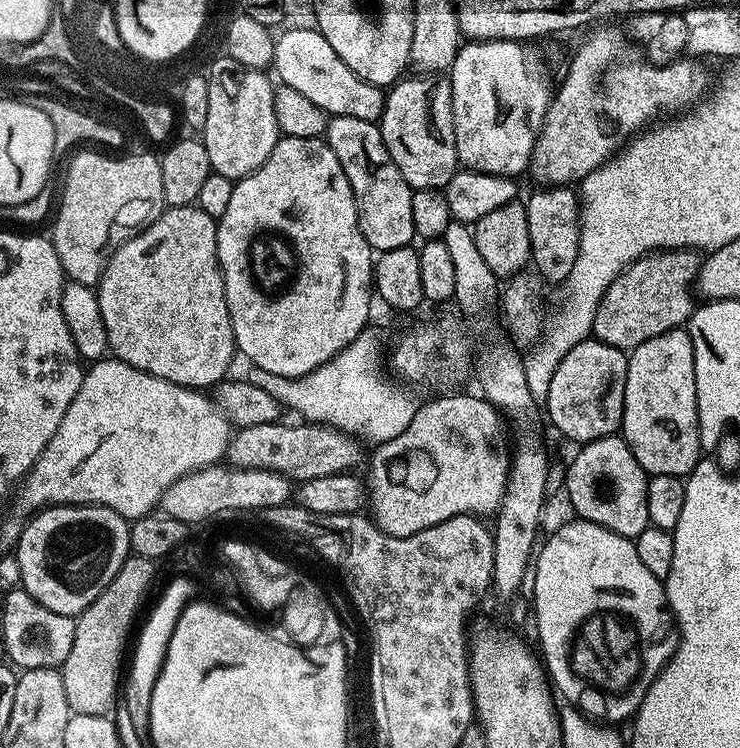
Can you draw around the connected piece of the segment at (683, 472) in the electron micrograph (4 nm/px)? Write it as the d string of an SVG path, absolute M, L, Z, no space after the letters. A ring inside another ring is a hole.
M683 327L671 328L666 334L658 334L658 338L650 338L650 342L642 342L642 346L631 349L626 370L622 435L634 458L638 458L649 476L670 474L686 478L702 459L698 406L694 390L694 346L690 342L690 334Z

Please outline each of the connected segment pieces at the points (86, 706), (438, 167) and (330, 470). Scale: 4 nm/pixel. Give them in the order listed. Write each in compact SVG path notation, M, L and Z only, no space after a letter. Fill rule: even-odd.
M129 555L124 561L124 565L114 574L110 586L98 594L91 606L89 606L79 616L75 617L76 630L74 632L74 646L70 646L70 654L66 654L66 662L62 666L64 674L64 685L66 686L66 702L69 713L81 716L90 714L91 716L108 716L111 708L118 704L118 693L122 688L122 668L120 663L125 663L124 647L129 647L130 637L133 635L132 623L136 620L136 615L140 612L140 603L144 600L144 595L148 592L148 587L152 584L152 579L156 576L157 565L153 561L141 556Z
M444 78L401 79L391 85L384 97L384 112L378 121L382 142L390 150L394 166L412 189L439 188L448 185L458 170L454 142L452 85Z
M263 424L241 428L228 441L226 460L233 469L279 472L296 482L347 473L360 460L361 445L355 439L323 424Z

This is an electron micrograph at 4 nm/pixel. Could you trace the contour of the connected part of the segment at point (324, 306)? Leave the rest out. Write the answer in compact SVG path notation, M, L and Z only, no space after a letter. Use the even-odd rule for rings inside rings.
M281 135L274 150L270 150L270 158L266 158L261 167L246 178L235 181L234 195L230 198L226 214L222 214L216 226L216 253L220 259L220 273L224 276L226 306L236 347L239 355L244 355L249 360L249 365L268 370L270 375L284 375L287 379L304 376L337 355L358 337L364 328L369 327L368 311L372 308L372 300L374 301L374 249L368 245L366 238L362 238L362 230L356 221L354 194L346 178L346 170L342 170L338 158L334 158L334 150L330 150L330 146L323 139Z

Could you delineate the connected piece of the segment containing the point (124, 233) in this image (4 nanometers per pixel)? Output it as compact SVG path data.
M87 154L67 166L63 174L64 193L50 239L65 277L74 283L95 286L117 248L164 212L160 162L155 155L117 163L114 158Z

